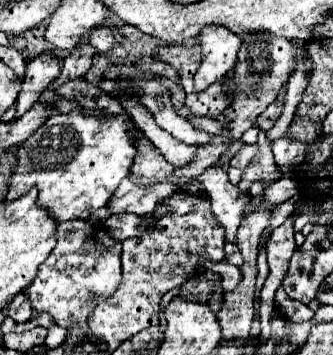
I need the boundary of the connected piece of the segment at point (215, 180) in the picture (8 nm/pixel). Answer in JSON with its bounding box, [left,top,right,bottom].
[198,168,250,242]

